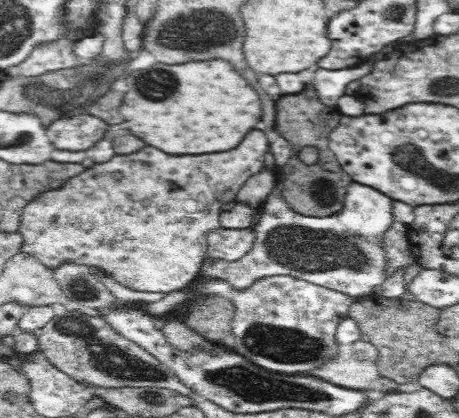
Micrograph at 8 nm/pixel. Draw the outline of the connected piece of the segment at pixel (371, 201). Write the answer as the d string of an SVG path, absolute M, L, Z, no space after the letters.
M277 179L269 194L262 199L256 210L259 212L253 224L254 244L251 250L237 261L227 261L221 258L206 258L198 266L196 279L219 279L230 282L237 288L245 288L252 280L263 276L291 276L344 294L355 303L375 297L375 288L383 284L385 270L385 255L381 249L381 235L391 226L391 201L389 196L365 183L351 180L346 186L346 198L343 211L331 219L312 218L299 215L289 209L283 199L283 180Z

